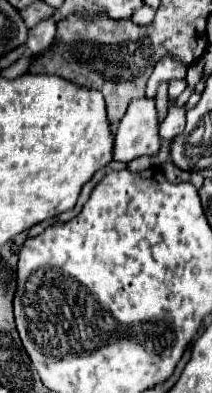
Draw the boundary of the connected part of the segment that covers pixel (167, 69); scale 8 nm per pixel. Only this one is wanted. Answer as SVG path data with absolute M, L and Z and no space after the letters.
M167 55L167 57L163 57L155 65L155 69L153 69L153 73L151 73L149 81L147 81L145 93L147 93L147 97L153 99L155 93L157 93L157 87L161 83L171 81L171 79L185 79L185 77L187 77L187 65L181 63L181 61L177 61L173 55Z

